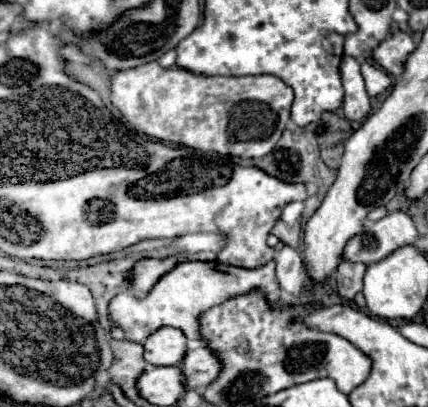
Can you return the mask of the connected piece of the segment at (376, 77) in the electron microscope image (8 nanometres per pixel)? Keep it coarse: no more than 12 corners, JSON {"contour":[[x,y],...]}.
{"contour":[[361,62],[369,96],[391,86],[389,74],[375,64]]}

